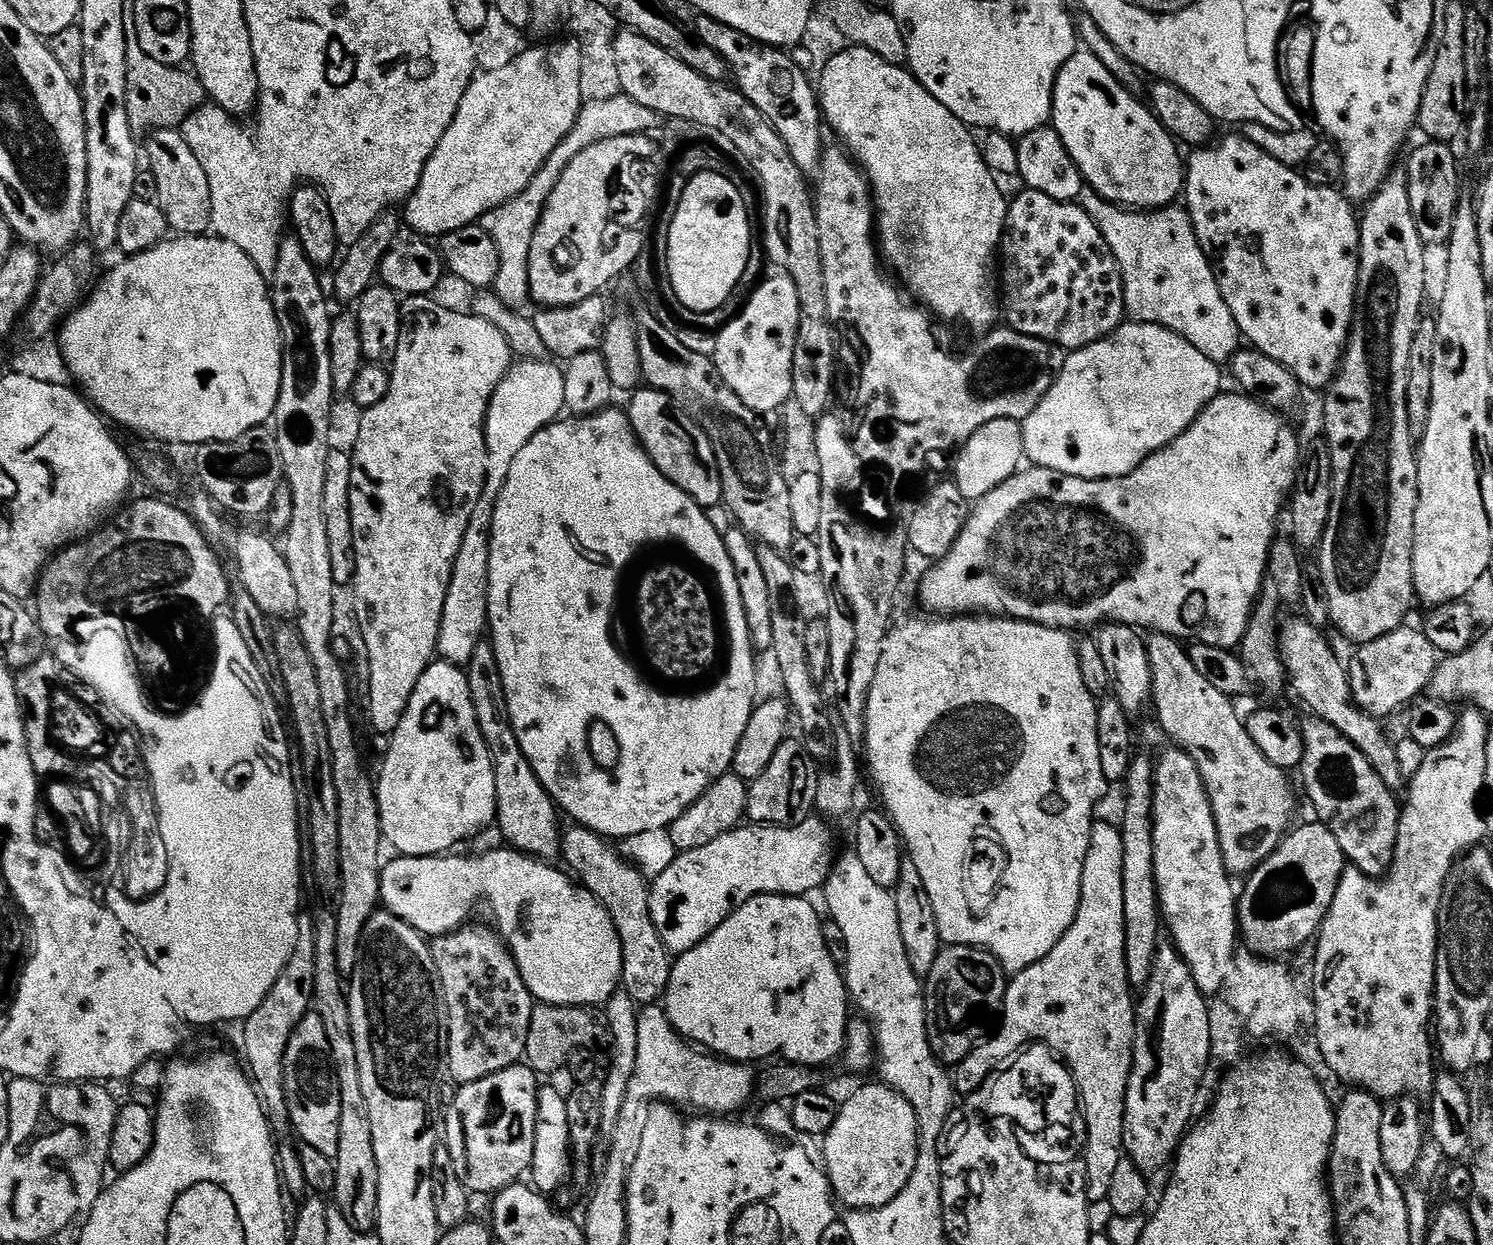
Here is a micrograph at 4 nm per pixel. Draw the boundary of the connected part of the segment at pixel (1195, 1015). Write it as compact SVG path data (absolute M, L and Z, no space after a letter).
M1164 938L1156 945L1156 953L1154 954L1154 962L1152 963L1152 973L1148 979L1148 985L1142 990L1141 998L1138 1000L1138 1007L1135 1009L1136 1014L1136 1033L1132 1039L1132 1069L1130 1070L1130 1078L1128 1079L1128 1089L1126 1090L1126 1098L1124 1099L1124 1146L1123 1151L1126 1153L1127 1159L1135 1162L1140 1167L1141 1172L1145 1174L1153 1174L1159 1168L1167 1169L1173 1163L1176 1155L1176 1149L1180 1147L1186 1133L1189 1131L1190 1125L1193 1123L1192 1107L1196 1104L1196 1091L1200 1088L1200 1073L1208 1068L1208 1059L1212 1056L1212 1016L1208 1013L1209 1001L1203 992L1194 982L1191 970L1188 964L1180 956L1180 951L1172 943L1171 939Z

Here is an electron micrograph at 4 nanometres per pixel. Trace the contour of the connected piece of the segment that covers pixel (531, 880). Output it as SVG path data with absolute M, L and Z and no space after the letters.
M511 846L504 848L492 848L489 852L484 852L481 856L452 856L456 854L441 854L438 856L401 856L397 855L396 860L392 860L383 865L380 870L380 899L383 907L389 912L393 912L402 922L406 922L410 927L417 928L425 937L444 936L448 932L453 932L455 928L461 927L469 919L468 916L475 910L476 904L488 904L492 911L492 916L496 919L494 923L495 931L499 932L501 940L508 945L512 952L514 962L526 982L528 991L532 993L537 1001L543 1004L583 1004L585 1006L600 1006L615 994L616 988L622 984L622 942L618 938L618 930L610 918L610 914L597 900L596 895L587 888L581 886L567 871L559 872L556 868L551 868L551 863L543 859L530 856L526 852L519 851Z

